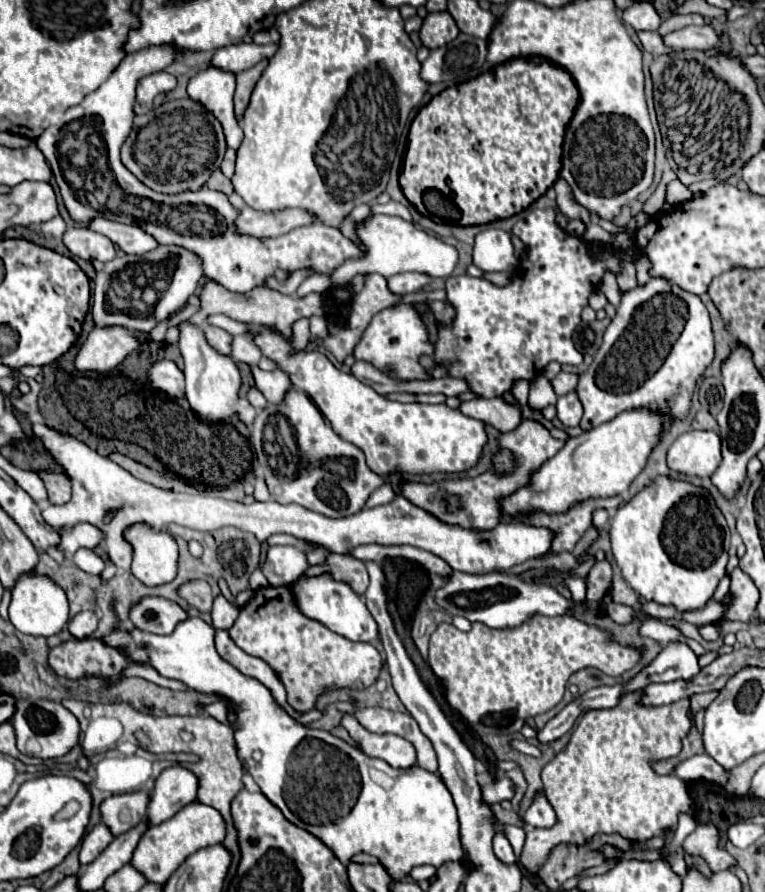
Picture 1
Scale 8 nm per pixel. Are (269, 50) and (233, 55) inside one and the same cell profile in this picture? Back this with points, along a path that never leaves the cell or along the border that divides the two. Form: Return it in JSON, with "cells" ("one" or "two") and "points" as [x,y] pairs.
{"cells":"one","points":[[251,53]]}

